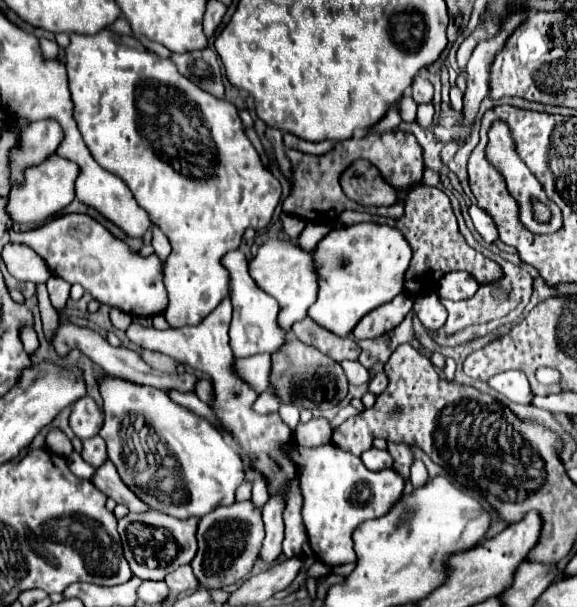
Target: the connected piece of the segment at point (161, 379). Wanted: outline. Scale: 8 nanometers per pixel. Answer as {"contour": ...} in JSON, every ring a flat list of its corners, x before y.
{"contour":[[59,321,55,333,53,333,53,347,55,351,59,353,59,357,65,357,71,349,81,349,85,355,92,359,92,361,103,368,109,375,117,377,117,379,125,379,125,381,131,381,131,383,137,383,137,385,151,385,151,387,157,387,161,391,193,391,195,387,195,381,197,377,193,373,183,373,183,375,167,375,167,373,157,373,155,369,151,369,135,351,123,347,123,349,117,349,117,347,111,347,107,343,107,339,89,329,89,327,79,327,79,325,73,325,71,321]]}

